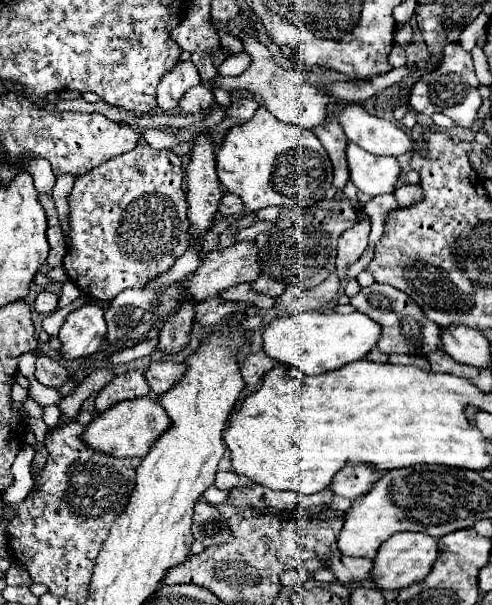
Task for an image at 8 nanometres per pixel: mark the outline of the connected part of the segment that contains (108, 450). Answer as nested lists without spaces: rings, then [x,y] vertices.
[[[137,397],[137,399],[129,399],[123,403],[117,403],[115,407],[107,409],[105,413],[95,413],[93,421],[85,427],[85,431],[81,433],[81,441],[103,453],[103,455],[111,455],[111,457],[145,457],[149,447],[153,445],[153,441],[171,425],[169,415],[165,413],[165,409],[149,397]]]

